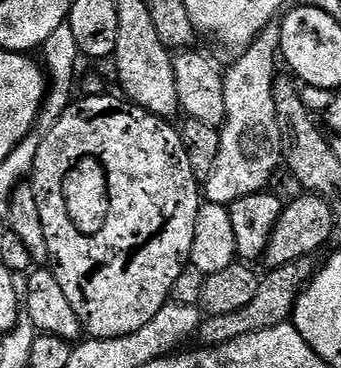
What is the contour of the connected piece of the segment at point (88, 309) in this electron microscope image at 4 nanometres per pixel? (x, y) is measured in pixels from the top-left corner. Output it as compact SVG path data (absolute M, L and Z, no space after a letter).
M109 93L84 98L72 102L57 121L57 125L50 130L49 137L46 137L37 152L35 167L29 179L31 187L37 193L37 209L41 209L41 221L45 225L47 253L50 262L55 262L55 276L57 281L61 281L61 289L65 289L65 297L69 297L69 305L73 305L73 313L77 313L84 332L90 338L116 339L145 329L145 325L149 325L149 321L153 321L153 317L157 317L157 313L161 313L163 306L172 298L171 291L188 270L191 251L194 248L194 230L197 229L198 211L201 206L201 183L195 178L193 165L189 165L182 134L176 128L174 131L166 118L159 118L158 115L134 105L126 98L114 99Z

